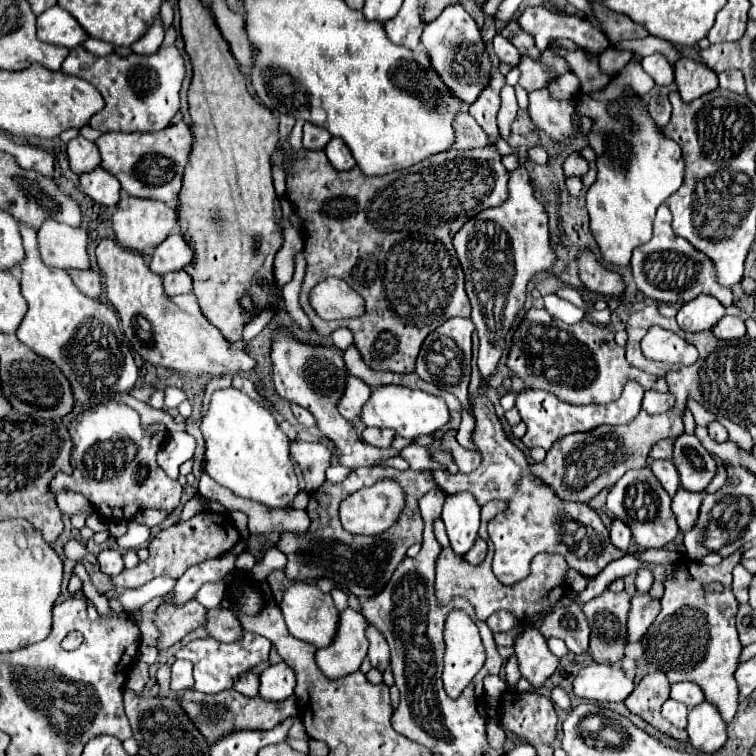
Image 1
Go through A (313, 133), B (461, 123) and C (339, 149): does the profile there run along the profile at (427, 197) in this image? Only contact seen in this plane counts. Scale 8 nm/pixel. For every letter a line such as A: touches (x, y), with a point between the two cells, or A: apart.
A: touches (314, 149)
B: touches (481, 129)
C: touches (332, 164)

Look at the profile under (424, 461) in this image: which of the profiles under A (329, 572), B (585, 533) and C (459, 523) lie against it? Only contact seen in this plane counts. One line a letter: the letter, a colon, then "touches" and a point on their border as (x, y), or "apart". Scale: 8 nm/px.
A: touches (419, 469)
B: touches (438, 469)
C: apart

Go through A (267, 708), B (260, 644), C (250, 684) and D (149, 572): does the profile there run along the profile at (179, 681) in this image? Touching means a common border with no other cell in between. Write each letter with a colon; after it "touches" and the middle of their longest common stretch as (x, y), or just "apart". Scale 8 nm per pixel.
A: touches (184, 690)
B: touches (192, 669)
C: apart
D: apart

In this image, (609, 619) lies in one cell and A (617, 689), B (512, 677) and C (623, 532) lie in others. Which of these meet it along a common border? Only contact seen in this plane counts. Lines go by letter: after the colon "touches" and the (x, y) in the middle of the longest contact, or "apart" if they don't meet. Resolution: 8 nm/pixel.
A: touches (605, 662)
B: apart
C: apart

